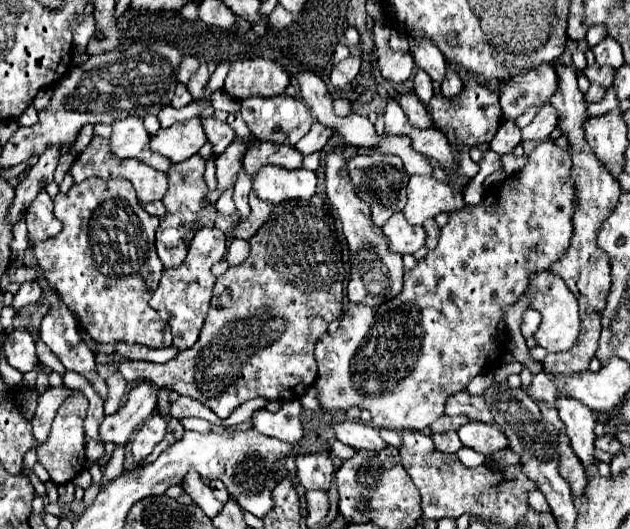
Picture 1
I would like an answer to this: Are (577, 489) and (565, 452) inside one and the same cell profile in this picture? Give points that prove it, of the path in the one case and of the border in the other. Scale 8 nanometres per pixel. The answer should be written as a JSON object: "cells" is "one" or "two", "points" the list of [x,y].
{"cells":"one","points":[[579,483]]}

